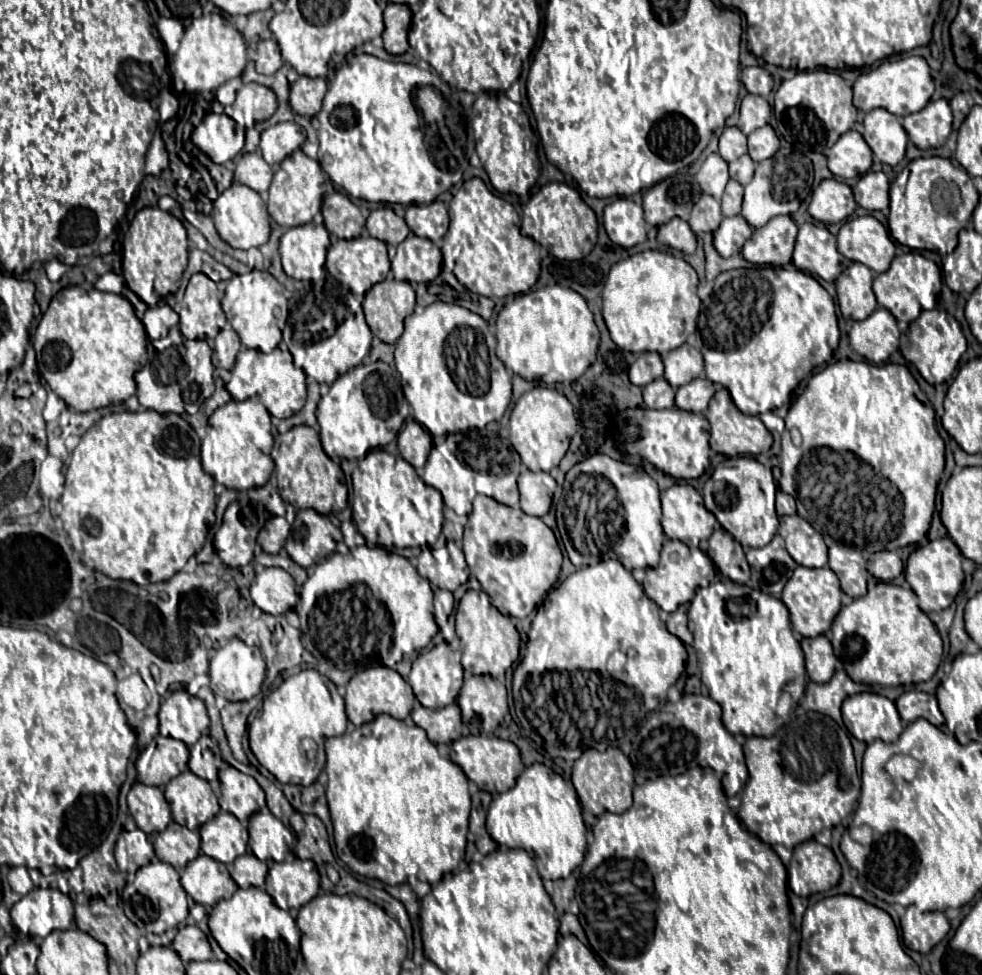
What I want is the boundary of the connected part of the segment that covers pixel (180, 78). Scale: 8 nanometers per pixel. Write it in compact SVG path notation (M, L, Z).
M223 15L193 19L185 31L185 37L181 39L177 53L169 59L172 86L177 94L215 91L225 81L239 77L245 65L247 47L243 35Z

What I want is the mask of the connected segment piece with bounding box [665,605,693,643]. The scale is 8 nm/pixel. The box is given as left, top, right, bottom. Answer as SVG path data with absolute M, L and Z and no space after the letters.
M681 605L677 611L669 613L665 623L669 633L677 635L683 643L693 643L693 633L689 633L689 627L687 627L687 605Z

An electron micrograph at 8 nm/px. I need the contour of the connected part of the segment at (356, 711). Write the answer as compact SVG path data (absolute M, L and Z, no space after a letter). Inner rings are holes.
M377 665L377 667L369 667L365 671L359 671L351 677L351 681L347 683L347 695L345 695L345 711L347 717L353 725L363 725L371 721L371 713L373 715L381 715L387 713L395 719L405 719L411 713L415 695L409 687L409 683L393 669Z

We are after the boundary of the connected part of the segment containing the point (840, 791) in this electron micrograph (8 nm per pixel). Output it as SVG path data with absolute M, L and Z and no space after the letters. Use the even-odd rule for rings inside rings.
M807 711L803 719L791 717L773 737L749 737L743 745L743 753L749 769L749 781L741 793L739 819L767 845L781 843L787 849L793 849L801 841L813 839L821 829L839 825L857 805L861 779L857 775L851 739L847 729L827 715Z

